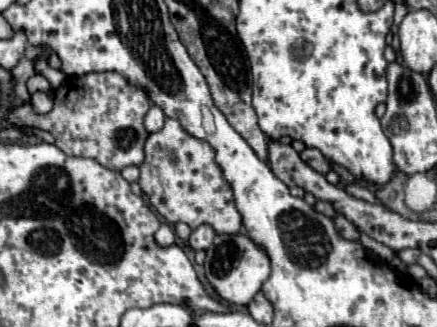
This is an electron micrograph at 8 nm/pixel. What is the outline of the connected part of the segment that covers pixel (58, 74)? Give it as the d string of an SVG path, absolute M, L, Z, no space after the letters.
M46 60L36 62L36 68L38 68L38 72L40 72L40 74L44 74L44 76L46 76L54 89L57 89L62 82L66 80L66 75L61 70L51 68L49 64L46 64Z

